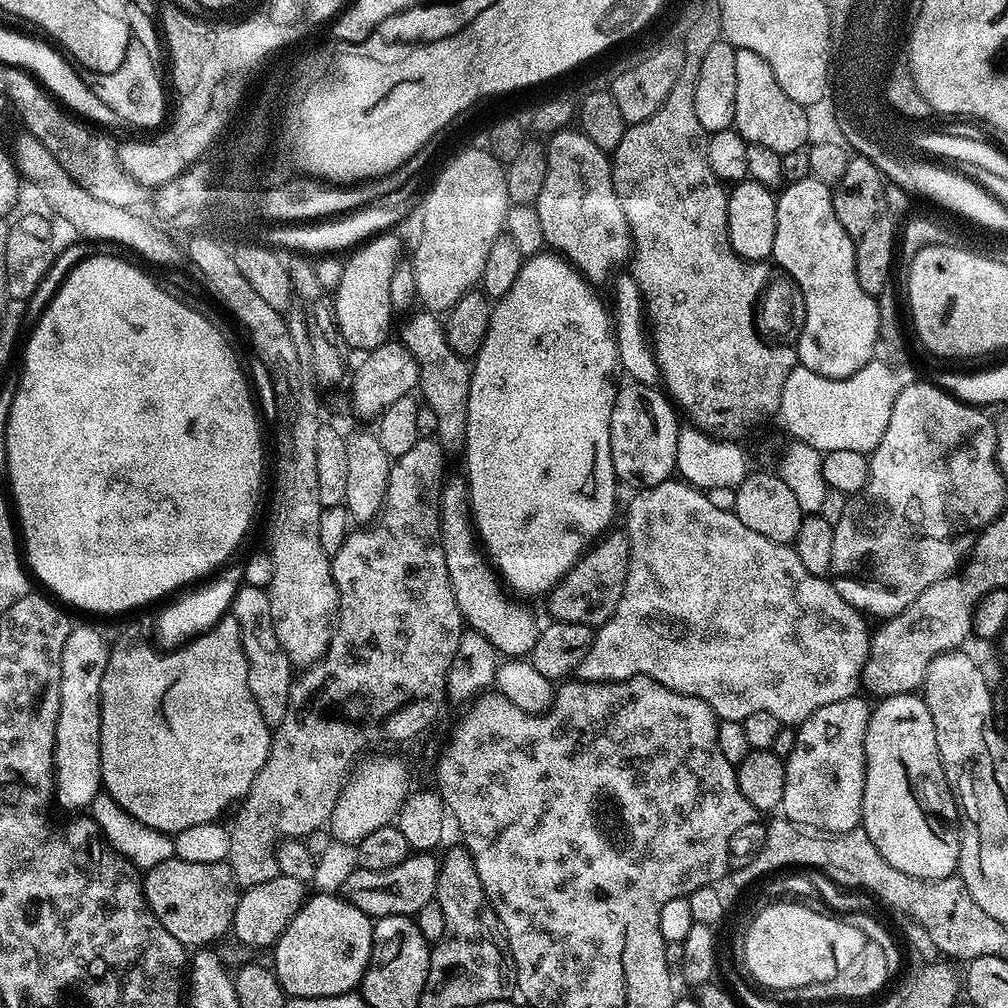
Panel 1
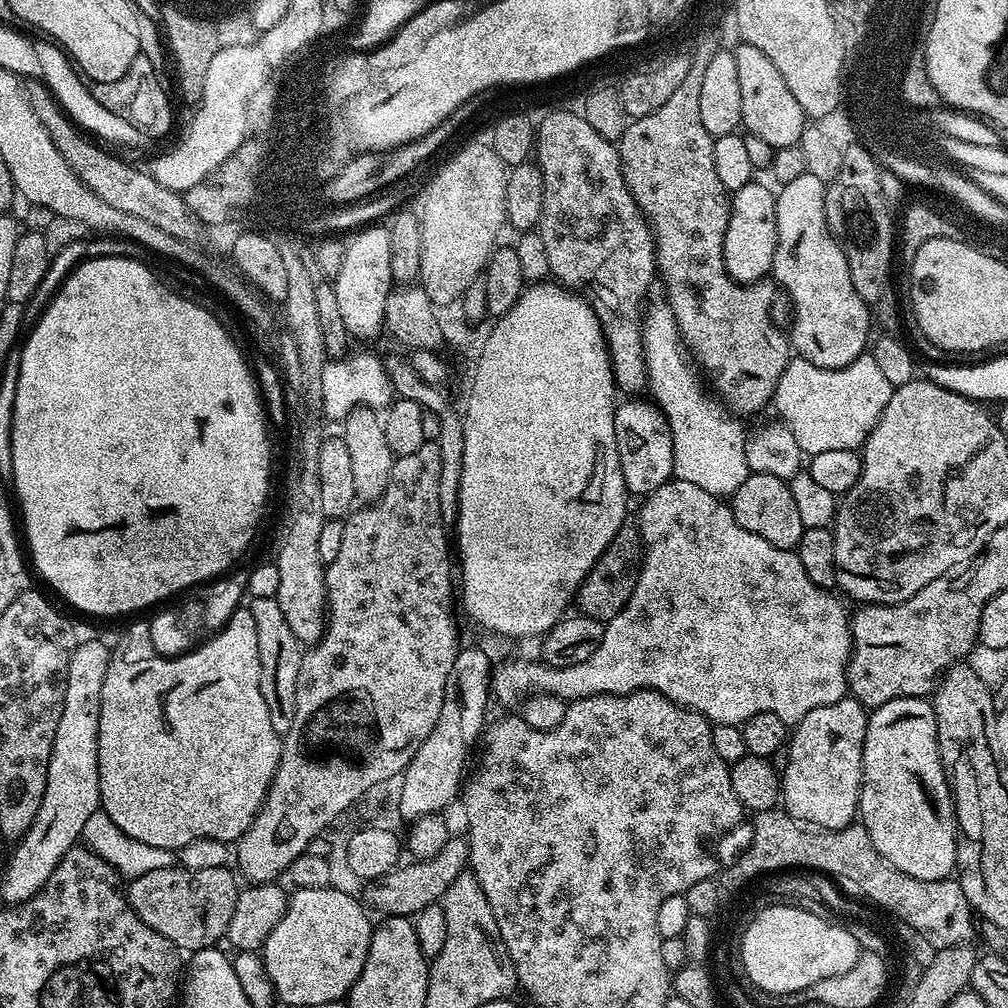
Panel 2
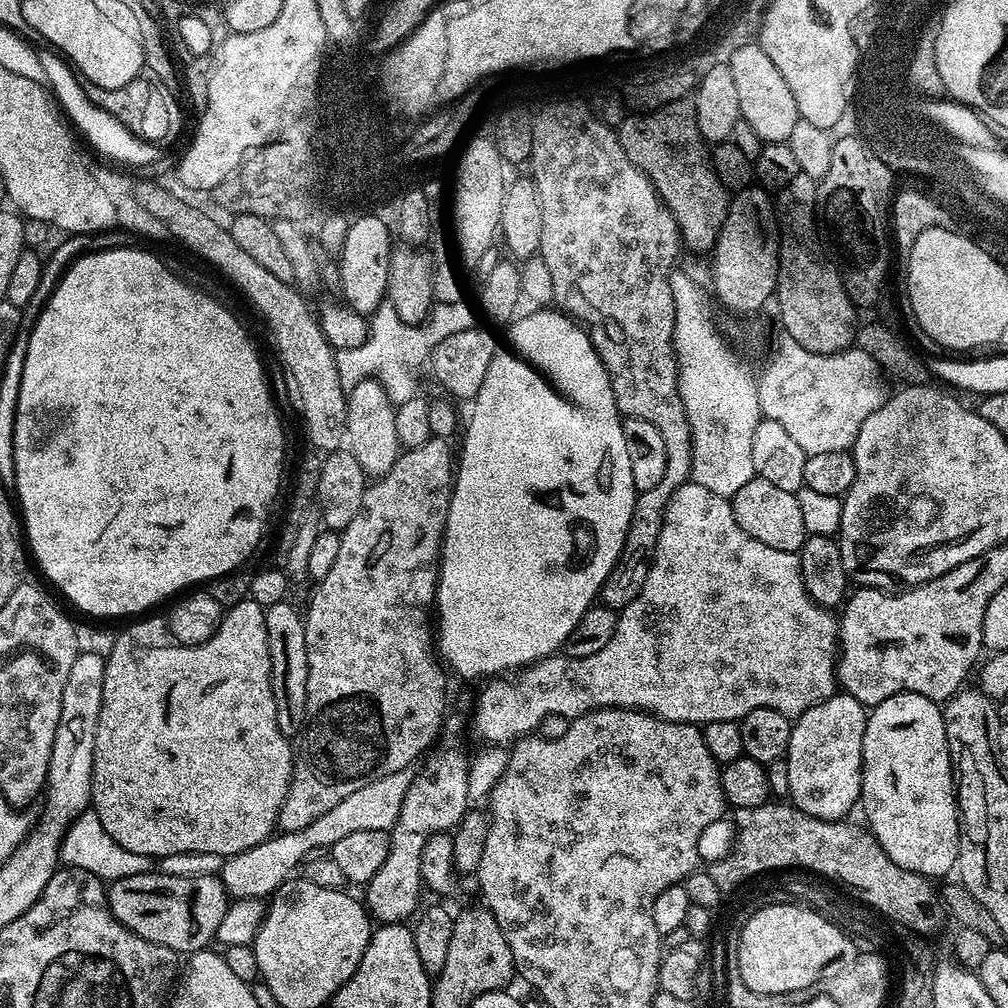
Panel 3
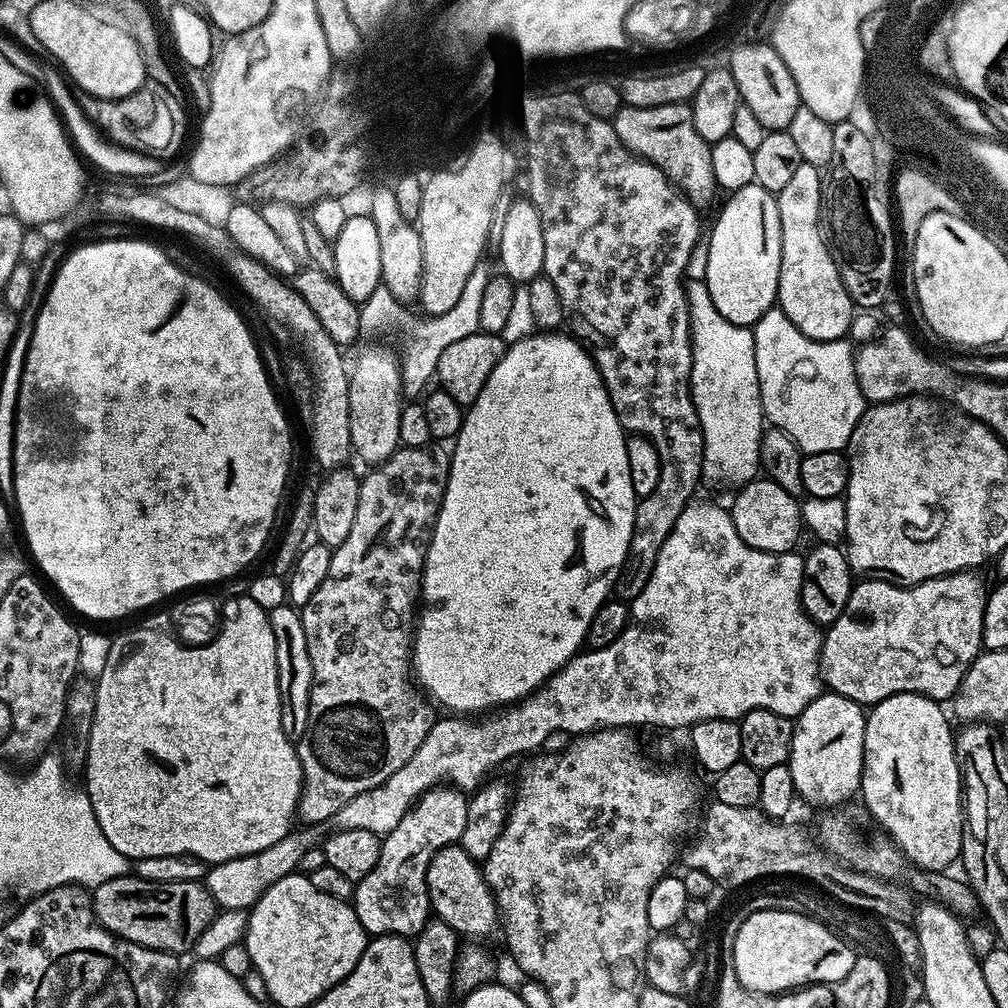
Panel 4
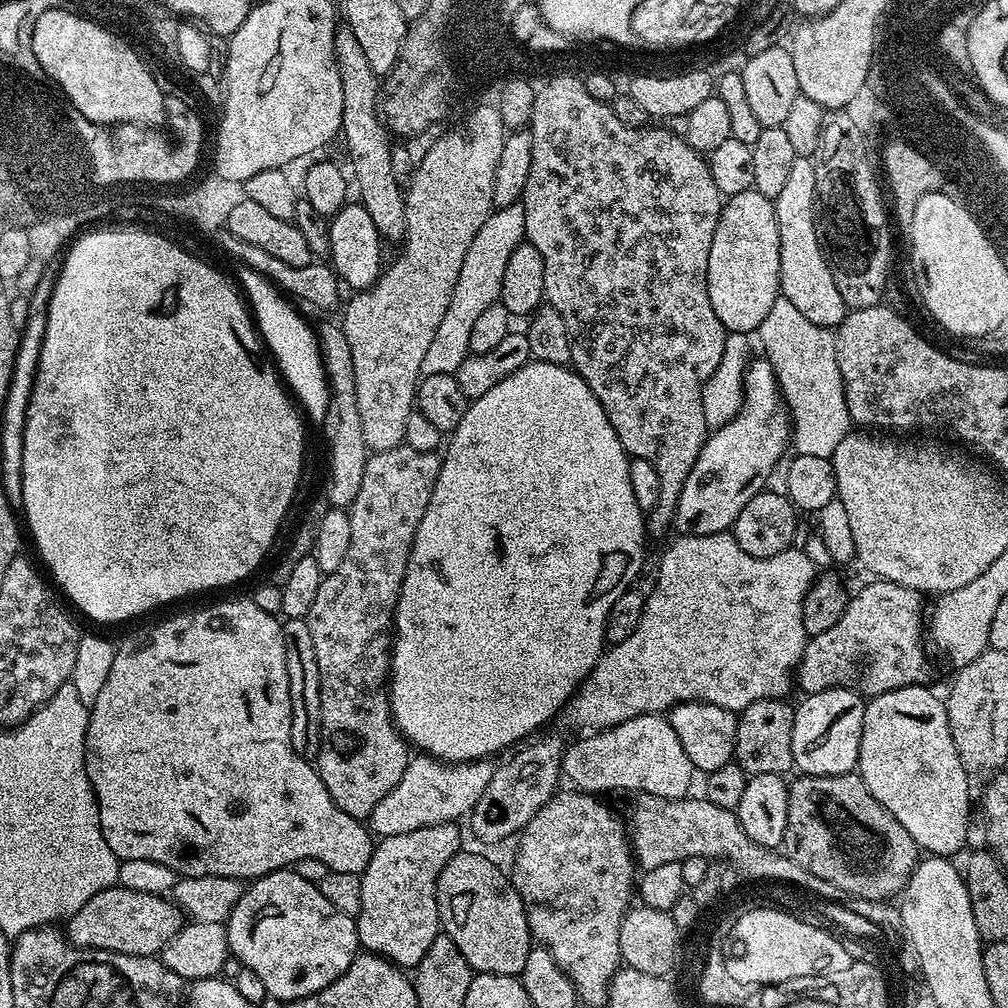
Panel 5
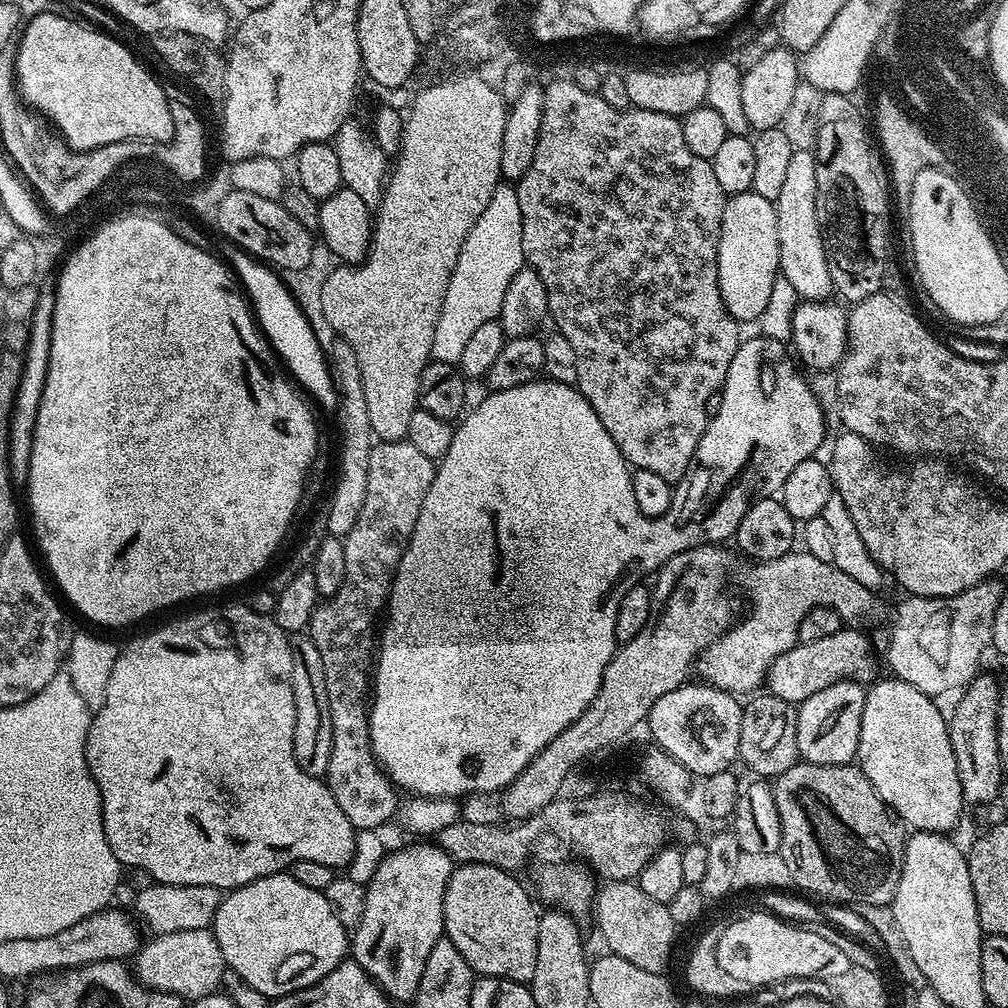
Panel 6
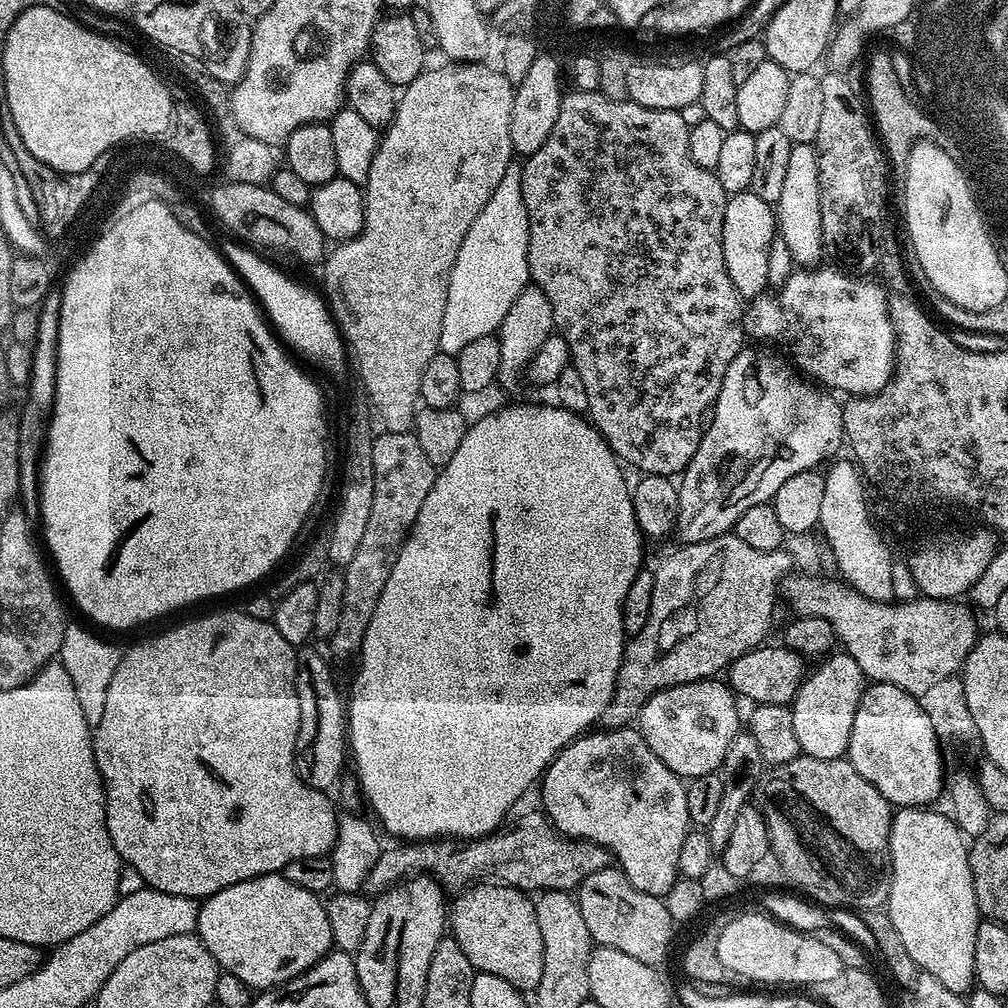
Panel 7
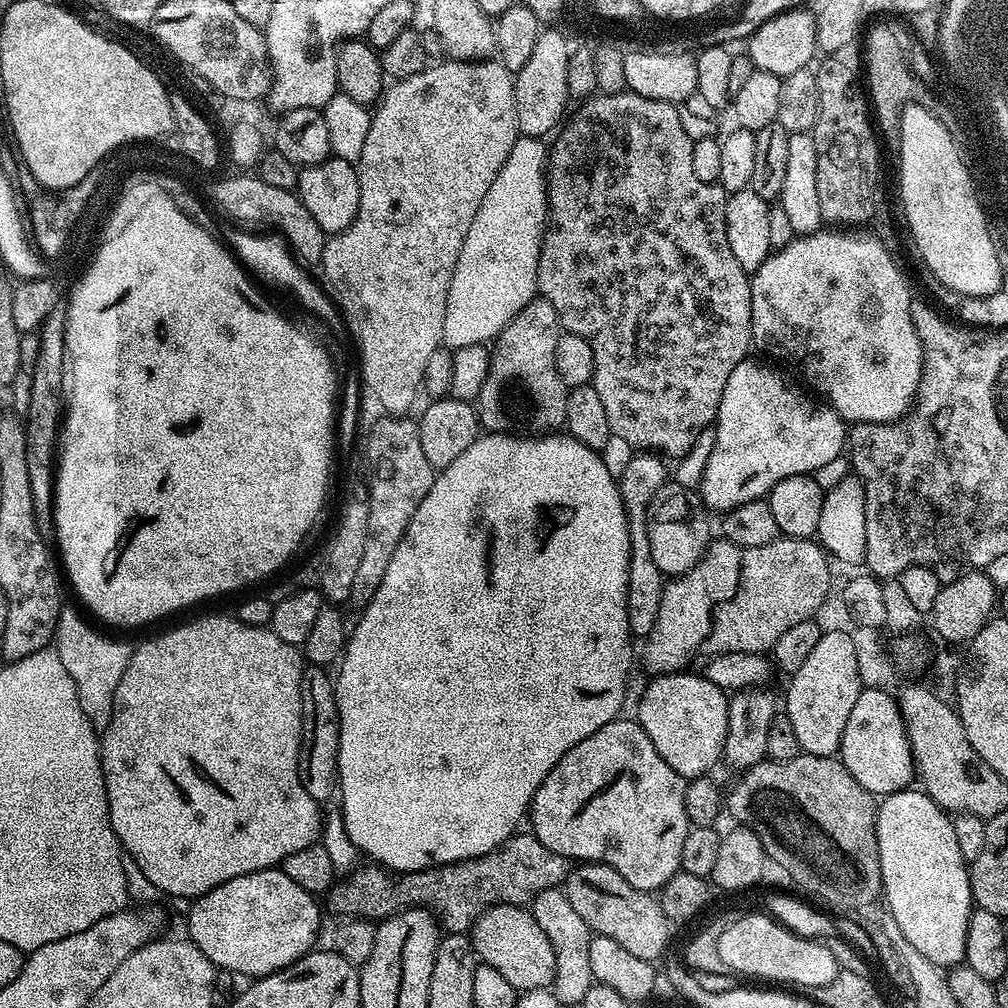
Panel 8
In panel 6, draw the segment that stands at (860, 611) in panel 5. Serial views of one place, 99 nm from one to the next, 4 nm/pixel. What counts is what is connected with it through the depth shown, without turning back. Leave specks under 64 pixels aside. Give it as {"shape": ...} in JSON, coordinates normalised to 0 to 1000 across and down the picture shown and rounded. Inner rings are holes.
{"shape":[[[835,621],[831,629],[823,629],[813,637],[791,637],[780,649],[768,653],[760,672],[760,683],[763,688],[776,696],[784,696],[793,700],[804,692],[804,688],[812,688],[812,685],[819,685],[819,681],[827,681],[836,675],[846,675],[848,679],[864,680],[870,674],[869,651],[865,648],[865,639],[857,627],[849,623]]]}

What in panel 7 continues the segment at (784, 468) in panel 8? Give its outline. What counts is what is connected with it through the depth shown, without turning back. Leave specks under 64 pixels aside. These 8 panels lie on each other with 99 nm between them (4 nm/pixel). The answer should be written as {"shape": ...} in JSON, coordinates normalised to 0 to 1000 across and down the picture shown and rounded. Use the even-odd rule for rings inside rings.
{"shape":[[[742,343],[730,352],[728,359],[724,359],[724,367],[720,367],[720,375],[716,379],[716,387],[712,391],[710,400],[704,409],[704,416],[701,418],[694,434],[694,441],[690,447],[690,455],[688,457],[690,469],[683,476],[683,492],[681,488],[681,516],[683,512],[682,539],[696,538],[709,532],[725,529],[730,523],[732,514],[736,514],[736,510],[740,510],[740,506],[744,506],[744,502],[763,499],[766,491],[772,486],[772,482],[776,482],[776,478],[780,478],[780,474],[788,474],[788,470],[807,467],[811,462],[813,462],[816,456],[819,456],[819,458],[824,457],[830,451],[828,448],[832,446],[833,440],[835,444],[835,438],[837,437],[835,411],[837,407],[834,398],[829,398],[832,396],[824,388],[795,375],[777,356],[775,357],[770,353],[765,353],[762,349],[749,349],[745,343]]]}

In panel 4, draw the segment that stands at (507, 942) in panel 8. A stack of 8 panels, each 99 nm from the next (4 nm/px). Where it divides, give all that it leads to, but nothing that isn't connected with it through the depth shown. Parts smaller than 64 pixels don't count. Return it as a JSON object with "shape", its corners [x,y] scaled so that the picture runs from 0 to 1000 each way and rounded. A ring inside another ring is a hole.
{"shape":[[[449,839],[435,843],[425,860],[423,875],[428,904],[443,915],[453,929],[484,929],[492,919],[494,921],[494,900],[488,880],[480,870],[477,858],[466,851],[460,841]]]}

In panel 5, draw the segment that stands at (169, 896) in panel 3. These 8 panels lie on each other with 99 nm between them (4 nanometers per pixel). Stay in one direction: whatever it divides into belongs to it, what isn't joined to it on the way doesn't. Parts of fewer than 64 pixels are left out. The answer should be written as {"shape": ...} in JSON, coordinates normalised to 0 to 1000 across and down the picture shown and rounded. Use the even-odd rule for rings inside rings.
{"shape":[[[112,879],[93,887],[81,903],[66,910],[65,928],[74,939],[109,942],[117,946],[154,949],[178,927],[185,910],[166,888]]]}

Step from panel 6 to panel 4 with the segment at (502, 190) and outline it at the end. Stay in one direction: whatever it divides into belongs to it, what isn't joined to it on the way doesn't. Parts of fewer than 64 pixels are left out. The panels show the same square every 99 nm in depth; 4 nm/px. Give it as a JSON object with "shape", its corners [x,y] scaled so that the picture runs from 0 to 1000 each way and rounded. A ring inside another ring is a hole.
{"shape":[[[476,260],[470,264],[470,268],[466,270],[466,274],[462,276],[458,294],[446,308],[434,313],[429,313],[431,317],[429,321],[429,337],[421,337],[421,349],[417,349],[417,345],[410,345],[407,340],[400,346],[401,353],[399,352],[397,373],[401,379],[402,394],[416,394],[426,384],[424,381],[428,377],[430,380],[438,351],[442,351],[442,347],[446,347],[446,343],[450,343],[450,339],[458,339],[458,335],[466,335],[466,331],[476,328],[474,314],[478,304],[478,291],[482,288],[482,280],[490,273],[489,267],[484,267],[481,262],[480,260]]]}

